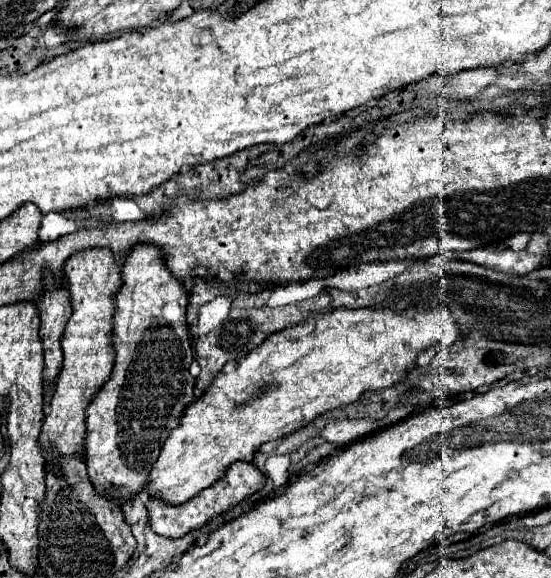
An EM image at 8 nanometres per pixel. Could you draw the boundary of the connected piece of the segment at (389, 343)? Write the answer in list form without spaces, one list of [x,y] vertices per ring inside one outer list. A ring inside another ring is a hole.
[[[345,307],[341,311],[311,313],[303,323],[285,327],[283,331],[277,331],[277,335],[269,335],[255,351],[249,351],[243,359],[225,363],[207,391],[185,407],[179,425],[171,429],[171,435],[163,443],[159,459],[151,467],[149,481],[143,489],[151,499],[159,499],[167,505],[181,505],[195,497],[199,491],[217,483],[235,461],[253,461],[253,455],[263,443],[281,439],[295,429],[309,425],[317,415],[325,411],[357,401],[365,391],[391,387],[409,375],[421,351],[437,343],[451,347],[459,339],[461,327],[453,319],[449,307],[411,307],[411,311],[387,311],[387,307]]]

